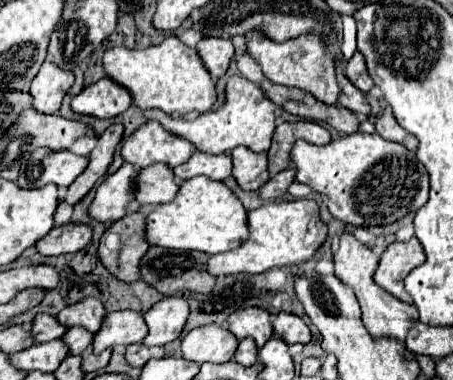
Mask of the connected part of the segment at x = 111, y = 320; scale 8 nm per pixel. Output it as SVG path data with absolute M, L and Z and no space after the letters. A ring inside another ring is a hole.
M109 312L105 314L99 332L93 336L93 352L101 354L117 344L129 346L141 342L143 336L147 336L147 324L139 312Z

